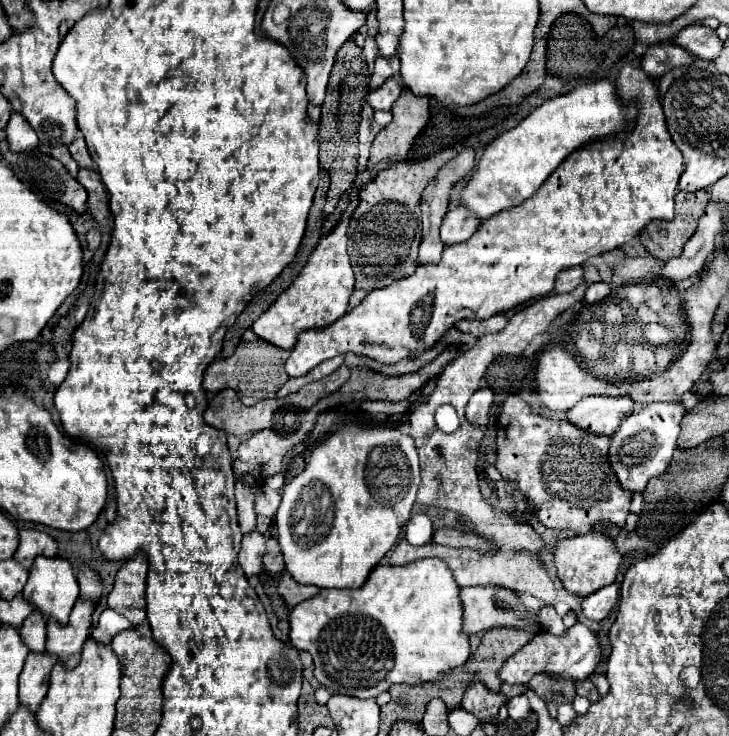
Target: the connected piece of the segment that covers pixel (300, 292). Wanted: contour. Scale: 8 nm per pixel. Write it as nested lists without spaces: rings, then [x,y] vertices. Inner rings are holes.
[[[351,189],[350,205],[347,209],[350,213],[346,215],[345,211],[342,221],[332,229],[332,233],[320,239],[318,247],[308,257],[308,263],[304,265],[302,273],[294,279],[294,283],[276,299],[276,303],[272,303],[272,307],[266,313],[262,313],[254,321],[252,331],[260,339],[290,351],[296,345],[300,333],[310,329],[326,329],[348,311],[348,299],[354,291],[354,273],[346,253],[346,245],[348,245],[346,229],[348,229],[350,215],[358,203],[358,193],[359,189]]]

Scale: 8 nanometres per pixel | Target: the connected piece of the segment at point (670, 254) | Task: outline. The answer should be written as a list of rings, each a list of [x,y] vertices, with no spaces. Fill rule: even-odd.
[[[676,193],[676,217],[672,221],[652,221],[640,233],[646,251],[658,261],[680,257],[684,243],[694,235],[700,215],[708,205],[708,193]]]

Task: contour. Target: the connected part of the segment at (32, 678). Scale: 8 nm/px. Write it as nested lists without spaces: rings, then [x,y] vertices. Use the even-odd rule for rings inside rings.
[[[48,651],[30,653],[26,657],[24,669],[20,673],[20,703],[32,713],[40,707],[42,699],[46,697],[48,679],[54,663],[56,661],[54,657],[48,657]]]

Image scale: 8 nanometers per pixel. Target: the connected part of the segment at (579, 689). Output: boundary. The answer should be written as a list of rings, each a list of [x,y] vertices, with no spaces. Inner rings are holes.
[[[584,679],[584,681],[576,683],[576,693],[590,699],[590,703],[596,703],[600,699],[600,695],[598,695],[598,691],[596,691],[596,687],[594,687],[594,683],[590,679]]]

